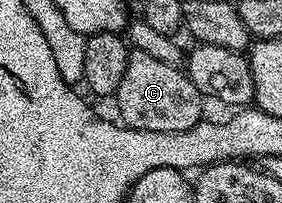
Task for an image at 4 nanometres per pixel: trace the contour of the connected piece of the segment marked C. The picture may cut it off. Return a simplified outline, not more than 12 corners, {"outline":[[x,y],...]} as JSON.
{"outline":[[131,51],[116,93],[127,128],[175,132],[203,119],[181,67]]}

